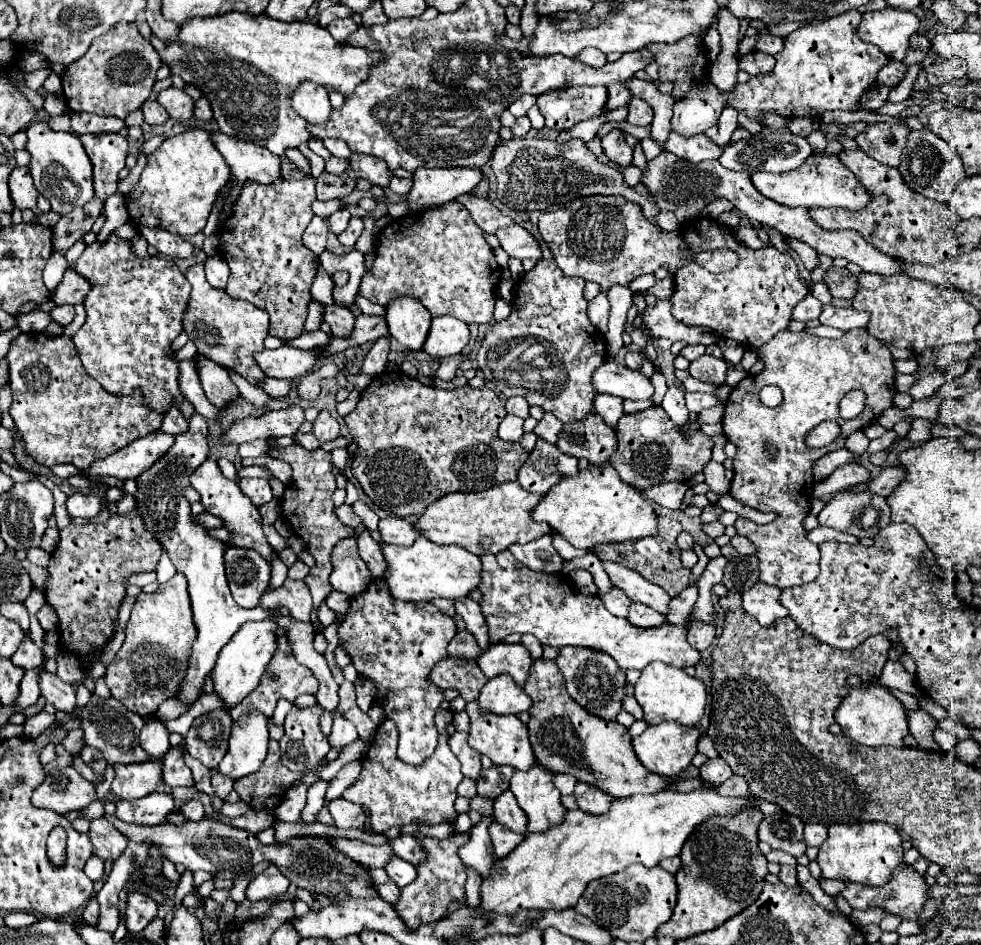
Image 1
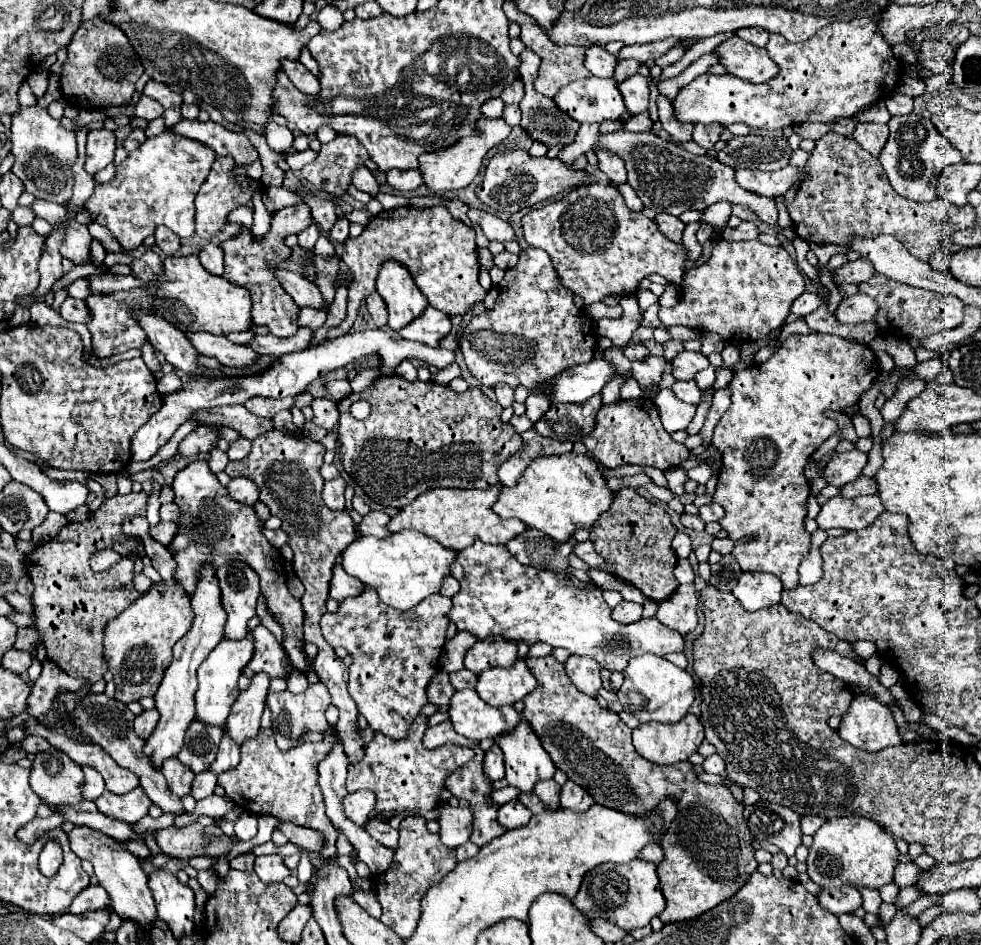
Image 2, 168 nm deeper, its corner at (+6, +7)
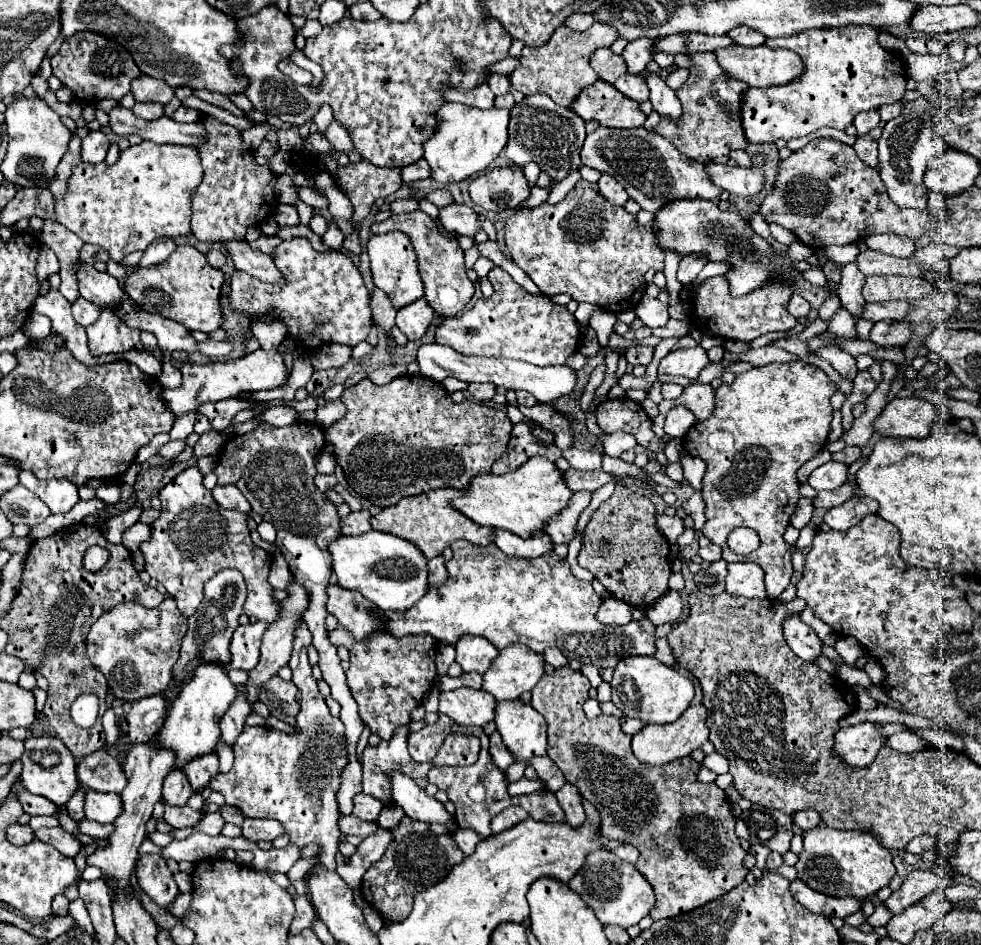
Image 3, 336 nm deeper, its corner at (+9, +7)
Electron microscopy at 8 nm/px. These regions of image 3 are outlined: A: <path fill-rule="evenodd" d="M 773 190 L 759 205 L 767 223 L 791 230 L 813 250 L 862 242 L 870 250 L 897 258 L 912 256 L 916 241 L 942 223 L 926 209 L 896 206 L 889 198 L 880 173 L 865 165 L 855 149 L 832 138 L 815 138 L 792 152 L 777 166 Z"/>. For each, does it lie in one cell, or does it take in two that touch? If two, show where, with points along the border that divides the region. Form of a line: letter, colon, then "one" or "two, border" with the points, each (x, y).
A: two, border (864, 240), (871, 234), (895, 233), (906, 235), (915, 241)

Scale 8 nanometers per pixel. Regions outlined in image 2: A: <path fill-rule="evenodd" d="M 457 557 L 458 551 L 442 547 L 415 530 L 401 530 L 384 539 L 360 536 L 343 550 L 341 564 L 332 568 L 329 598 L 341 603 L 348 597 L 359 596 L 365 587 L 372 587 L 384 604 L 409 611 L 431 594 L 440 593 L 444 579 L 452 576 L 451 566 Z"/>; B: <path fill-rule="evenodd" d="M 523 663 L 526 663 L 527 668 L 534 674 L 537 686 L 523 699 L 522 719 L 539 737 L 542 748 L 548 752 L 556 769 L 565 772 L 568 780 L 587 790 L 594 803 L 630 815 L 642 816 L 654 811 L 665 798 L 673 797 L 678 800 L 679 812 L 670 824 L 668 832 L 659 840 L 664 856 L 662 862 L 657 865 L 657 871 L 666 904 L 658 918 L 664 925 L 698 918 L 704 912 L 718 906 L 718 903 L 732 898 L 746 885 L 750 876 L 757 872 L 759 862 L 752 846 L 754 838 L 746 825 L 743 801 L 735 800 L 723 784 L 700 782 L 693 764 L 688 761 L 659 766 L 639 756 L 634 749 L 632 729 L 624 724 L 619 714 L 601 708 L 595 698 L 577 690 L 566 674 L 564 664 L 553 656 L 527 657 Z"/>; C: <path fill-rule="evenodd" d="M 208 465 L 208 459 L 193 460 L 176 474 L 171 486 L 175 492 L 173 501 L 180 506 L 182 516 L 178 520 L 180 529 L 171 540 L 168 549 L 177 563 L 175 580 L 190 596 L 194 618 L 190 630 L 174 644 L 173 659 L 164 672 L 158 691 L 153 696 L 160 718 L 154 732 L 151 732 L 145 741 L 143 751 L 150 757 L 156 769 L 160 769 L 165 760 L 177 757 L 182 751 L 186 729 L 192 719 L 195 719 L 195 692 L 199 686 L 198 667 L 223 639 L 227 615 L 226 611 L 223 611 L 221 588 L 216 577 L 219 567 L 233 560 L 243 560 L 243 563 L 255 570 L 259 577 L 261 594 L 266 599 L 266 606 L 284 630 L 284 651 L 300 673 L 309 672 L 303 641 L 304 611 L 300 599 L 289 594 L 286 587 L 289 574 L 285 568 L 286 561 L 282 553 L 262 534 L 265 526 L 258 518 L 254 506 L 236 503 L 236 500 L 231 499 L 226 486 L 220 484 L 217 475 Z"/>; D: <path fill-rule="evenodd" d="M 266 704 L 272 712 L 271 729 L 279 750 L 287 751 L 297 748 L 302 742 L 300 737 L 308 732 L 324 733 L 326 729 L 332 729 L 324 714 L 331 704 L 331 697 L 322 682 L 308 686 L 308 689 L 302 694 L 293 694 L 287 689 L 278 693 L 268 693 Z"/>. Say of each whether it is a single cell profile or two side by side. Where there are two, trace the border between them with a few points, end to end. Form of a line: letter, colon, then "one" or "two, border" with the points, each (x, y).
A: two, border (341, 562), (343, 569), (348, 574), (359, 579), (365, 586)
B: one
C: two, border (216, 569), (207, 562), (196, 573), (197, 581), (190, 596)
D: one

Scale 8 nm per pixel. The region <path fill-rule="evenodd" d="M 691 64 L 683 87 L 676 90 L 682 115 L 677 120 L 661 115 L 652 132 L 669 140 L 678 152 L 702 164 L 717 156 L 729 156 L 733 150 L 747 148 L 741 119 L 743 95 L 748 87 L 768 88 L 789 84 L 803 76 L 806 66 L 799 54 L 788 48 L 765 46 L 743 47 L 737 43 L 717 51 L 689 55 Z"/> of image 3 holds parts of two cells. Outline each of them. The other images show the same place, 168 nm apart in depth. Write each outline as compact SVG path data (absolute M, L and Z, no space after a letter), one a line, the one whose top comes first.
M737 43L728 48L715 51L720 69L732 79L748 84L753 88L768 88L789 84L803 76L806 66L799 54L788 48L771 48L765 46L743 47Z
M715 51L691 53L689 60L691 64L686 68L688 78L685 85L676 90L682 115L677 120L661 115L652 132L669 140L681 154L702 164L712 162L717 156L729 156L733 150L745 151L750 142L744 136L741 109L748 84L726 75L716 61Z

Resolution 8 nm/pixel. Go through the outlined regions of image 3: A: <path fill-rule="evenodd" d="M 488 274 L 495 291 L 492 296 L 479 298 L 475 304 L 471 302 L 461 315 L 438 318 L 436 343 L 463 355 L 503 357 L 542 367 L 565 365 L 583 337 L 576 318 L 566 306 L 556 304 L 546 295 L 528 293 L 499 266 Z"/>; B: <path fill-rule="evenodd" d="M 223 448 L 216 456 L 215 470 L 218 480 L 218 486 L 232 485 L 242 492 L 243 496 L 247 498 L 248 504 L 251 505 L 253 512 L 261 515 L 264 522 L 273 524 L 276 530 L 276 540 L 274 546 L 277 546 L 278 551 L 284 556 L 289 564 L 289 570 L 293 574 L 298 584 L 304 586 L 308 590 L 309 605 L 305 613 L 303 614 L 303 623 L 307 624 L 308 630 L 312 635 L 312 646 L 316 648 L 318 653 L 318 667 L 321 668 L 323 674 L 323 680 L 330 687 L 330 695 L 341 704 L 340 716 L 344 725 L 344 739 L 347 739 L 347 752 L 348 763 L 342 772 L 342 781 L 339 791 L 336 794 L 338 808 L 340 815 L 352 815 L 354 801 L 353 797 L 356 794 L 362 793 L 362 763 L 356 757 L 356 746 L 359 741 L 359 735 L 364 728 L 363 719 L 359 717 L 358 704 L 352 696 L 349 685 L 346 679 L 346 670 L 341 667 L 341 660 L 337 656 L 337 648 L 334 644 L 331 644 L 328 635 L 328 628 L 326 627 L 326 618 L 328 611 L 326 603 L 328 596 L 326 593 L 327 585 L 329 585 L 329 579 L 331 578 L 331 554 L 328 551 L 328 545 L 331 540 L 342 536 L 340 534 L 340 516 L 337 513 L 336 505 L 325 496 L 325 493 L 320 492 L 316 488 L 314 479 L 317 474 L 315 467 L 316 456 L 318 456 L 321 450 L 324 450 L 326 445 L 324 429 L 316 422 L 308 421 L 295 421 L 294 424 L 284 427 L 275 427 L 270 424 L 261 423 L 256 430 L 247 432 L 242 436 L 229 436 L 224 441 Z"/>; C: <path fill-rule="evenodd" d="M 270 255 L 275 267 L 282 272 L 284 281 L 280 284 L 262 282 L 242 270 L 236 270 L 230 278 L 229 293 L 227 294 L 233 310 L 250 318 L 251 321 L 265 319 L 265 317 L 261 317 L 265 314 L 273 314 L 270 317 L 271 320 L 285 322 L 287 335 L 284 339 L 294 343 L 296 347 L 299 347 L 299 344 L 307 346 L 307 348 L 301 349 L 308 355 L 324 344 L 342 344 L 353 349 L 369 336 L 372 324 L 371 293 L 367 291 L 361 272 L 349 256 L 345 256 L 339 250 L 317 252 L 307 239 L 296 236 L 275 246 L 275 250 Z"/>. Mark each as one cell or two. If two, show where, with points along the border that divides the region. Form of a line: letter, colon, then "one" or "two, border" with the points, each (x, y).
A: one
B: one
C: one

